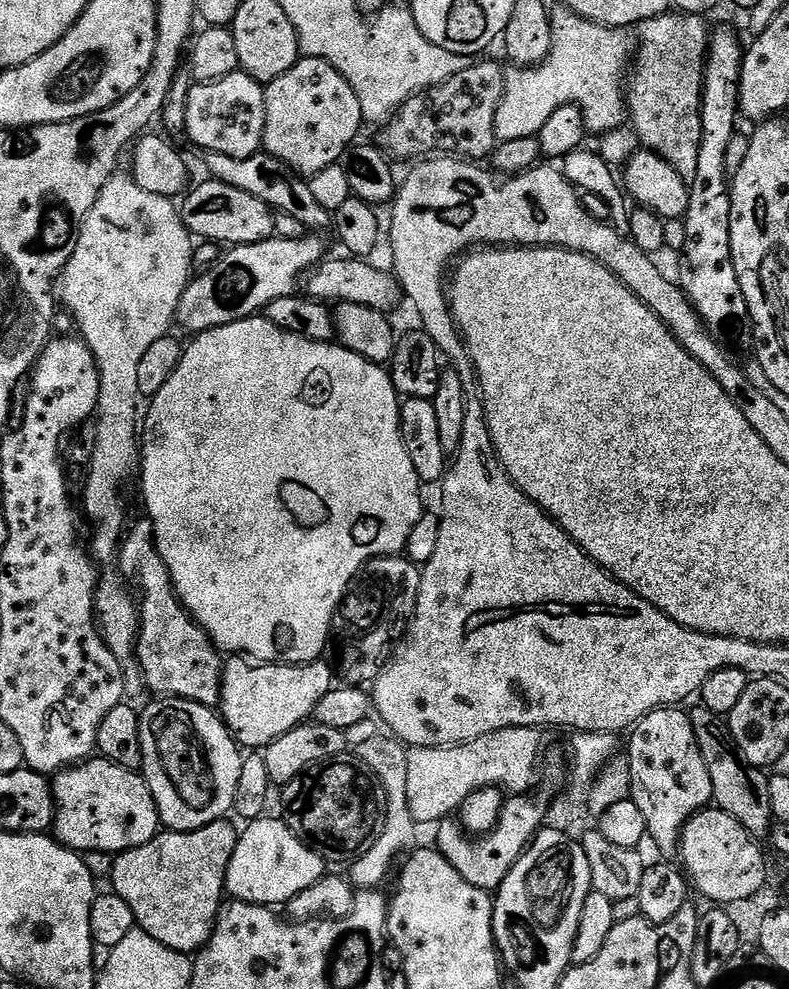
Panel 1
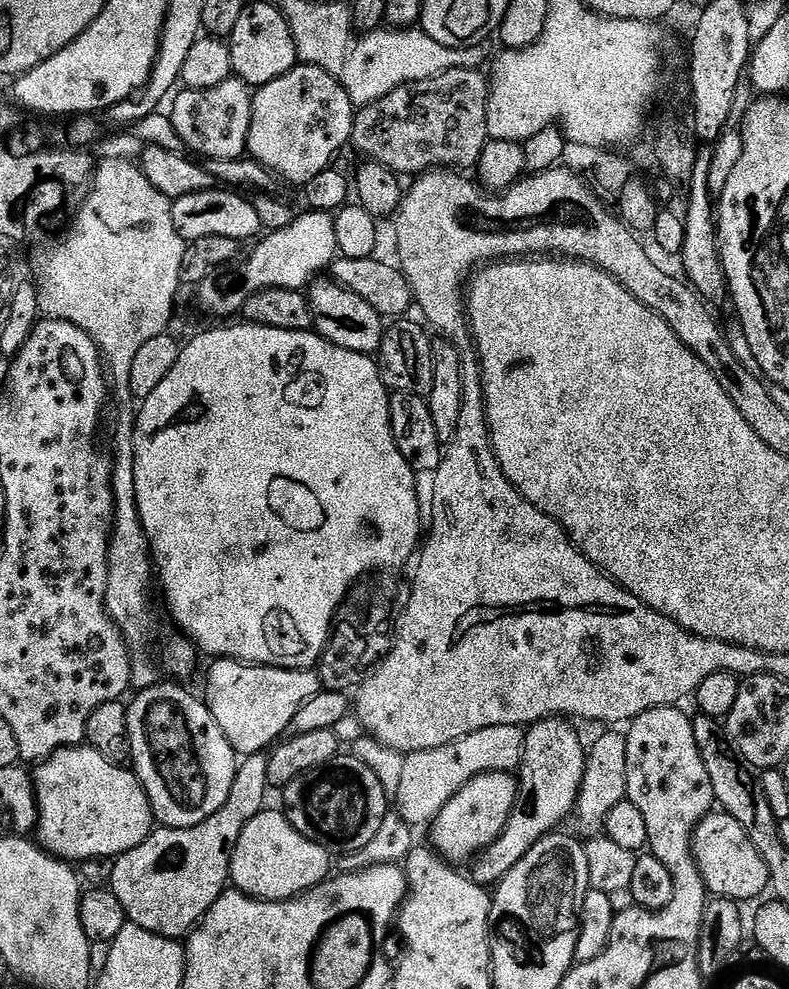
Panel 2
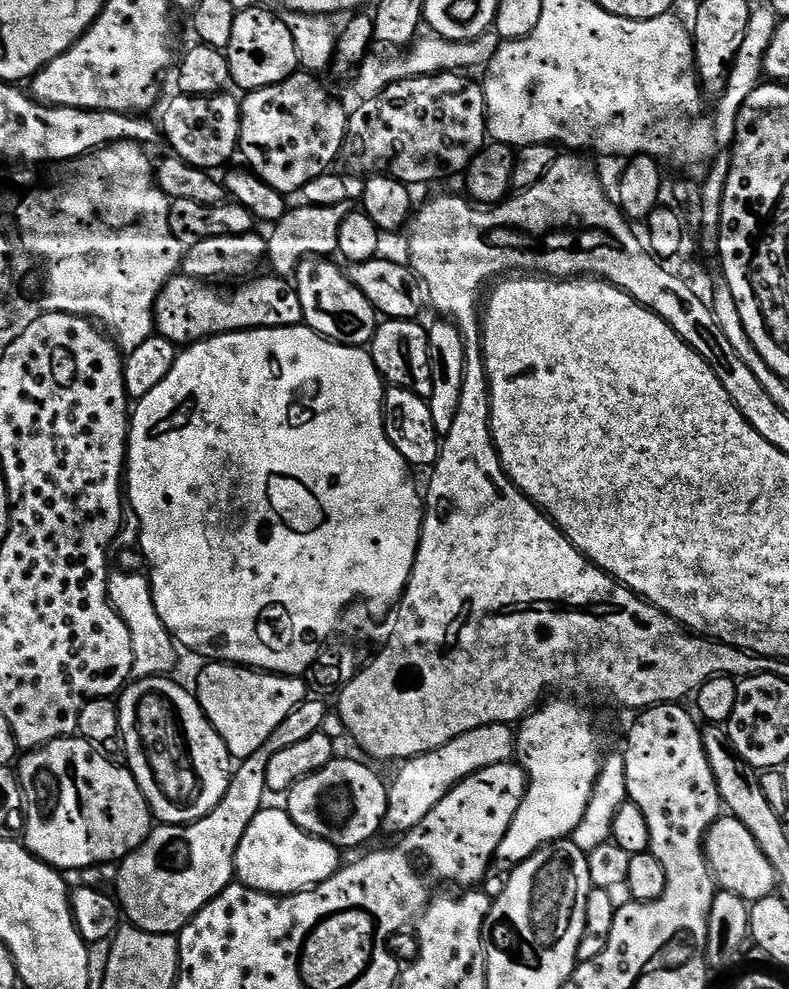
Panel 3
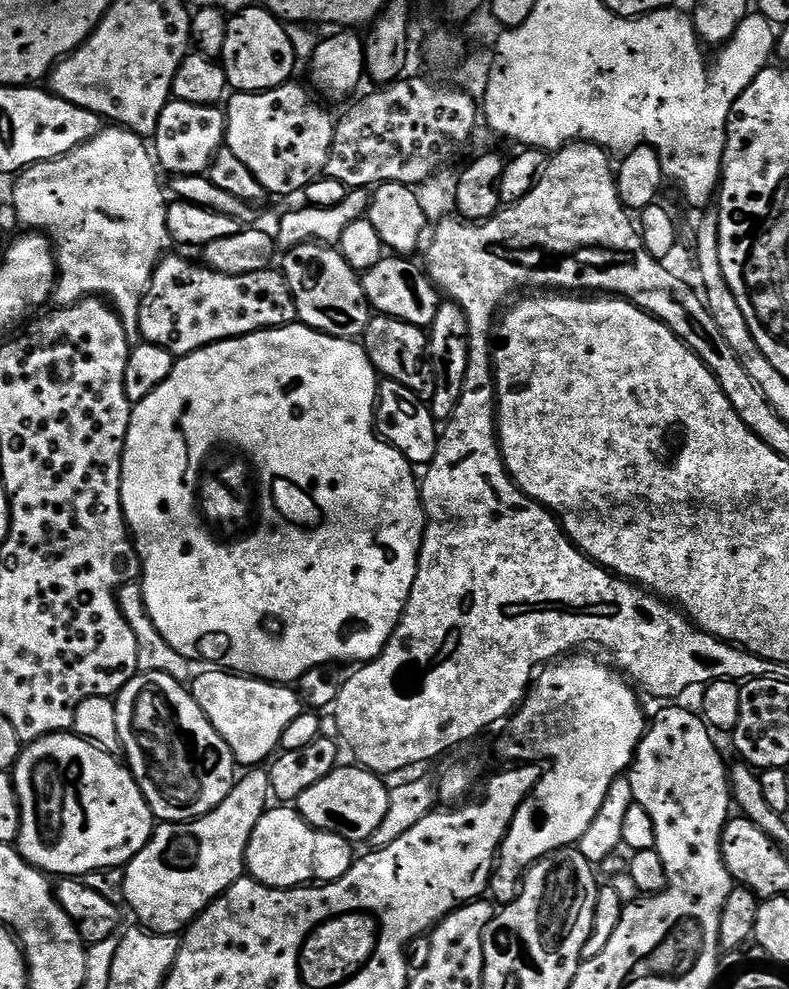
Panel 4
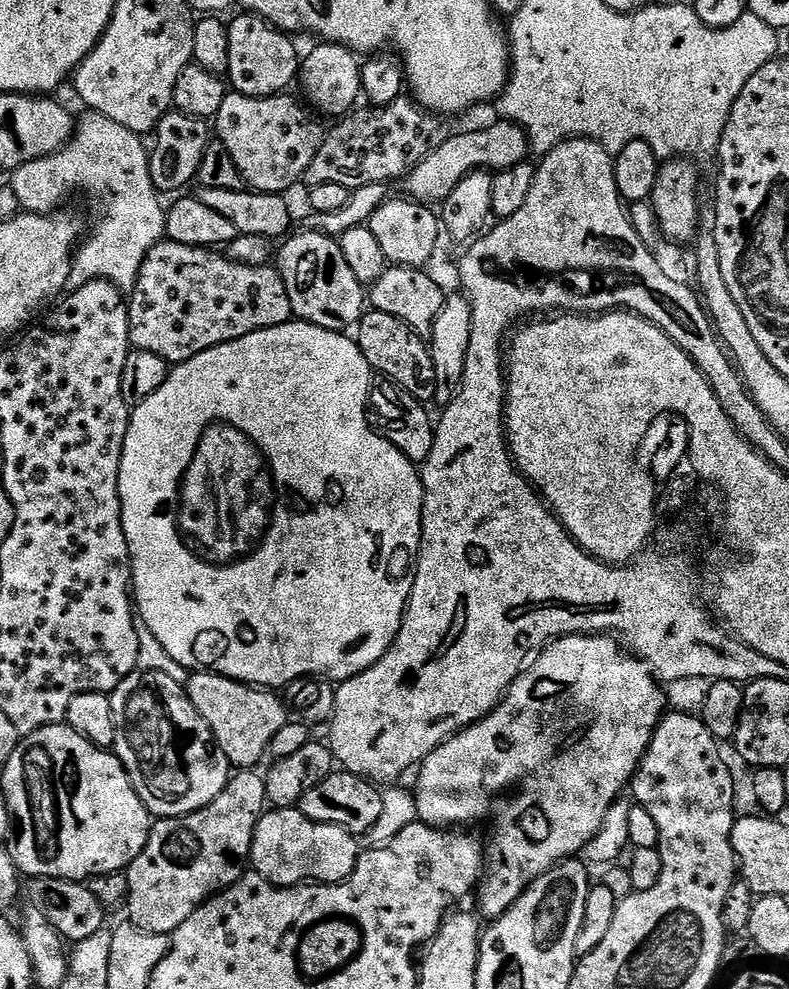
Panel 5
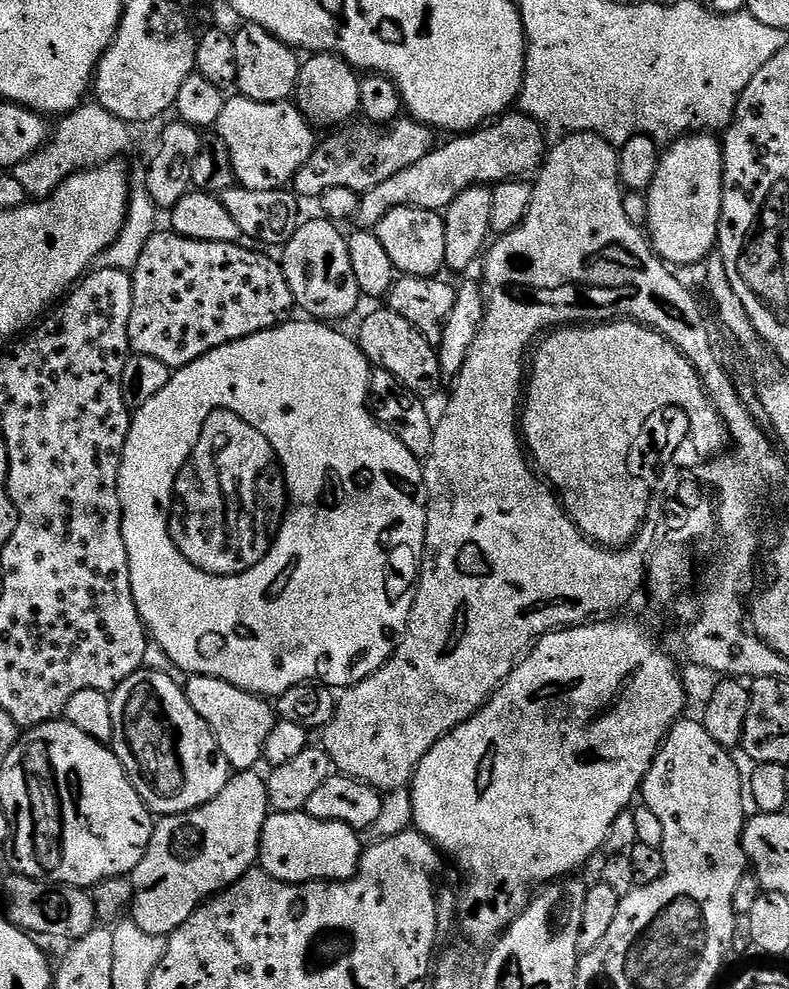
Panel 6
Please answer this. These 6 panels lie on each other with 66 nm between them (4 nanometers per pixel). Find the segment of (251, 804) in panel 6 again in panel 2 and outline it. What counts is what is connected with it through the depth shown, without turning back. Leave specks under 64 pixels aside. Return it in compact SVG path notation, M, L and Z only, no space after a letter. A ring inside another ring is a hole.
M264 752L241 759L230 798L210 818L192 828L157 827L134 850L115 857L110 891L122 902L129 921L167 940L187 937L214 906L230 880L232 855L242 830L265 807L268 756Z

